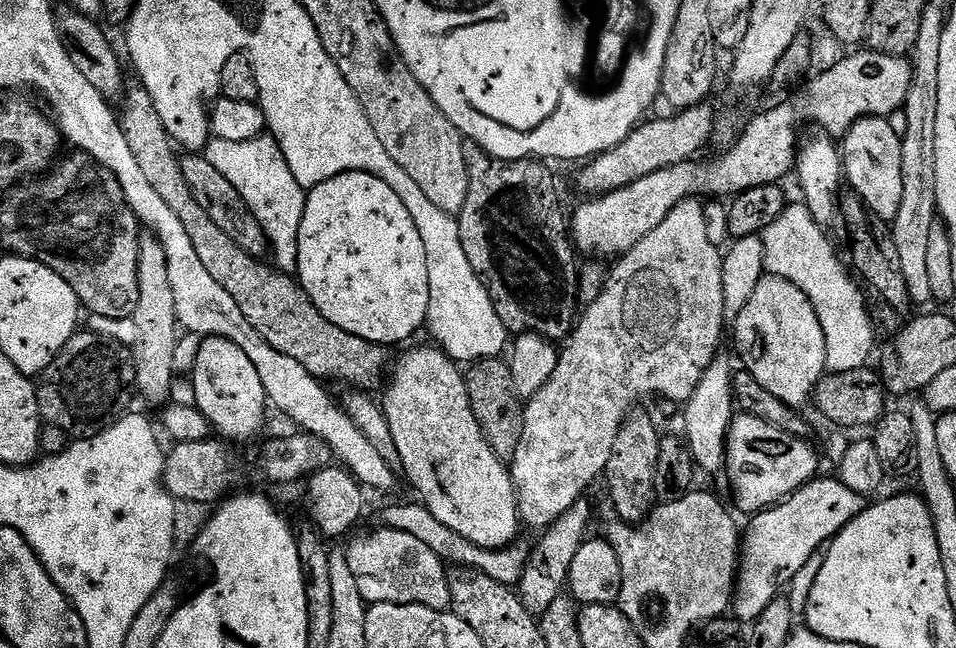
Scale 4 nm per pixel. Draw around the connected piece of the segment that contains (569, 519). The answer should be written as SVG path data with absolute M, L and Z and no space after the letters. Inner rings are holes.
M581 498L562 518L558 518L548 528L543 529L540 542L531 549L528 569L522 574L518 585L518 595L526 610L534 617L539 616L550 607L550 602L565 591L568 583L568 571L574 566L574 554L584 545L589 535L588 527L592 524L592 508L587 499ZM588 532L588 533L587 533Z

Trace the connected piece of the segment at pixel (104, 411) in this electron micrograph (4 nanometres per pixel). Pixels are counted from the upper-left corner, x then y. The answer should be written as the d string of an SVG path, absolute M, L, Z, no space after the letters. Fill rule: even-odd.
M89 330L77 331L75 336L62 346L62 350L50 362L46 371L41 372L36 384L36 397L41 417L54 426L62 426L72 438L97 436L116 423L121 416L129 411L128 403L134 397L136 371L132 361L131 347L124 347L113 340L105 339Z

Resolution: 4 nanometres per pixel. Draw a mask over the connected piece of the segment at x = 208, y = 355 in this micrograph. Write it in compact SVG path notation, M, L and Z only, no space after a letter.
M221 336L201 339L198 358L192 367L190 379L192 379L192 392L196 395L195 407L199 408L200 413L206 417L209 425L215 431L217 428L221 432L217 433L225 441L252 440L259 434L260 427L264 424L264 408L266 409L262 378L258 378L258 370L254 370L254 362L250 362L250 358L246 358L246 354L242 354L242 350L238 346L234 346L234 342Z

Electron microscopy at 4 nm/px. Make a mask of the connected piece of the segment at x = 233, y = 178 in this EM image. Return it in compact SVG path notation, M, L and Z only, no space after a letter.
M265 134L248 142L226 142L209 139L202 154L242 194L246 206L262 226L270 245L274 264L281 272L295 273L298 266L298 230L302 226L306 189L298 186L286 158L271 135Z

